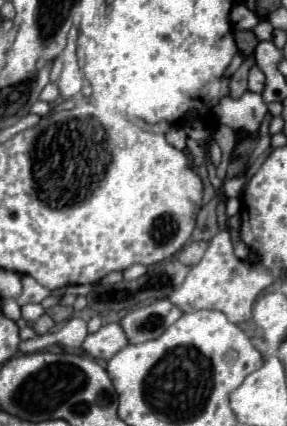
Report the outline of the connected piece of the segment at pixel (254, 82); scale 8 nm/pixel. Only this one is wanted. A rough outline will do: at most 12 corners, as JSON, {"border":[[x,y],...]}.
{"border":[[252,66],[248,74],[248,90],[262,92],[264,74]]}

